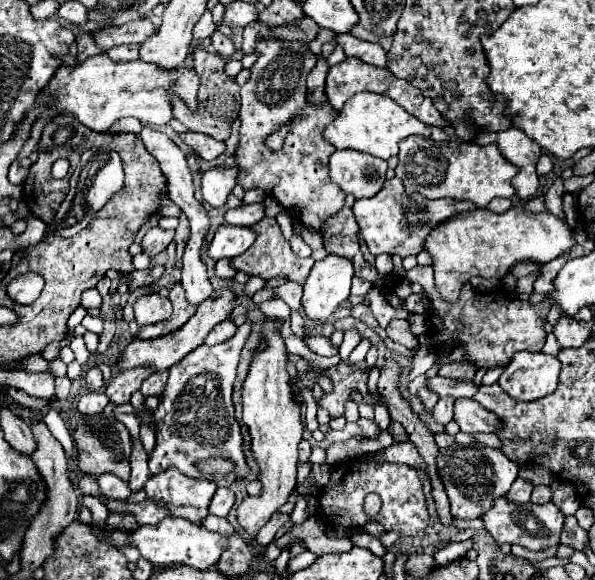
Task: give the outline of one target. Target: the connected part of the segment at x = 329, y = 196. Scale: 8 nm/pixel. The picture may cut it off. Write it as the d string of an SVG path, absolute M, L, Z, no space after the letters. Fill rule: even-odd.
M259 37L255 53L259 57L251 67L251 77L241 87L241 127L235 151L239 185L245 191L263 189L267 195L277 199L287 213L299 215L295 217L297 221L319 231L321 223L343 207L345 193L329 181L327 161L335 147L323 139L323 129L337 117L337 111L329 103L305 103L305 79L317 65L317 55L311 53L307 43L285 41L279 37ZM293 117L299 119L293 121L281 151L269 151L263 145L263 139Z

